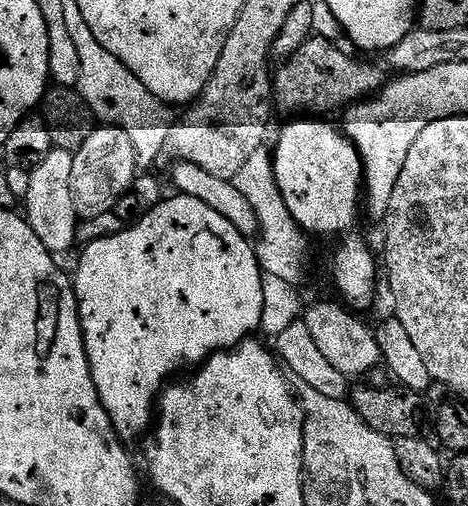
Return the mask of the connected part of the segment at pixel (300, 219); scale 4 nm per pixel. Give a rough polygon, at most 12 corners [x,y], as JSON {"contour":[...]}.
{"contour":[[292,119],[272,153],[308,235],[356,225],[363,165],[324,119]]}

